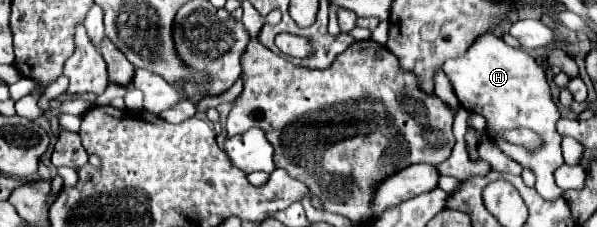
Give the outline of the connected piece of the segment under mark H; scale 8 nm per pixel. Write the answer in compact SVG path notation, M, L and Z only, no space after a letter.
M481 33L467 47L467 53L463 53L463 57L445 61L443 71L447 73L459 103L467 111L481 113L487 119L493 133L503 131L503 129L527 127L541 137L541 145L535 149L527 149L523 145L513 145L513 143L501 141L501 139L495 139L495 141L519 165L533 169L533 173L537 177L535 189L543 199L555 199L555 197L563 195L563 189L557 187L557 183L555 183L555 171L563 165L561 137L555 131L555 123L559 121L561 113L551 97L551 89L549 89L543 67L533 63L533 57L531 59L527 59L527 57L531 57L531 55L521 49L509 47L499 37L495 37L491 33Z

